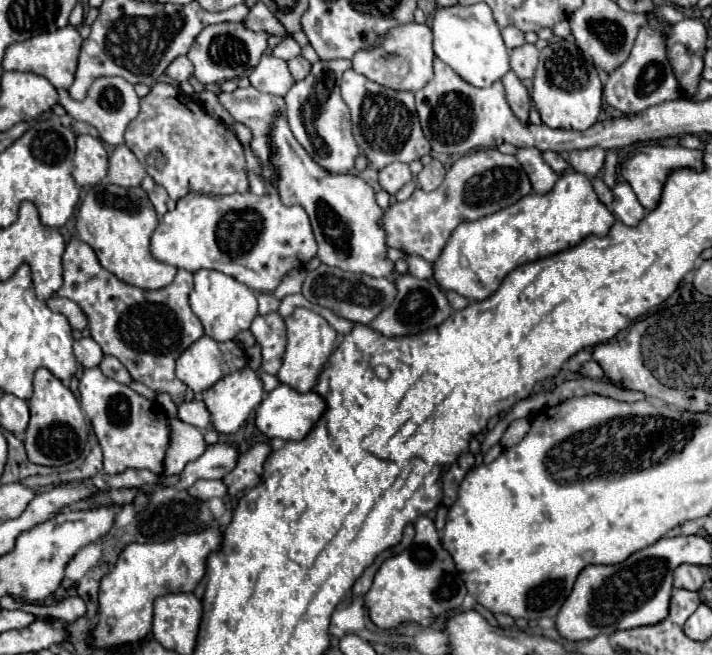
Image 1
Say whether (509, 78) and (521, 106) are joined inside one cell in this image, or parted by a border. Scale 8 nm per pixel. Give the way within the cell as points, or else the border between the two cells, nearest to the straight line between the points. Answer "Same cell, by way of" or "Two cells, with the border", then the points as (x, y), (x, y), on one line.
Same cell, by way of (516, 92)

